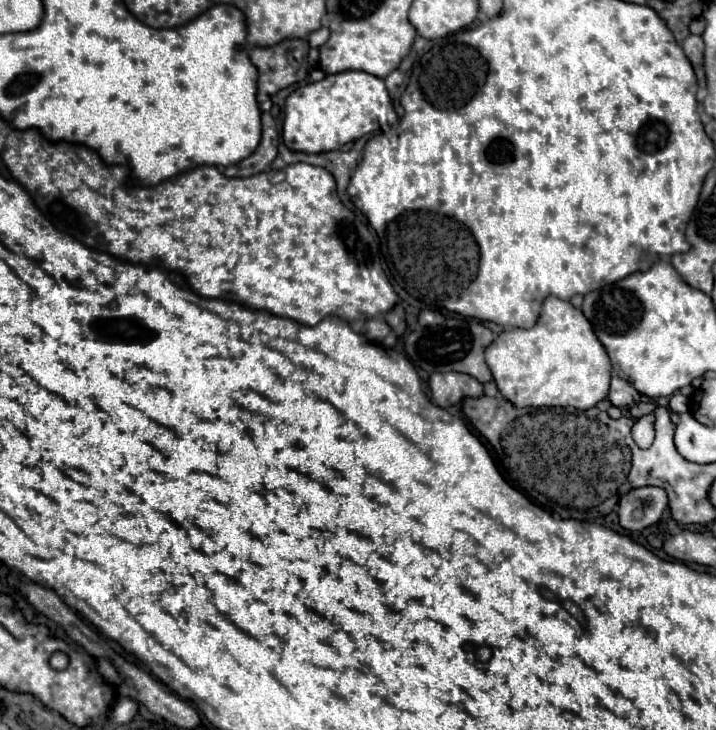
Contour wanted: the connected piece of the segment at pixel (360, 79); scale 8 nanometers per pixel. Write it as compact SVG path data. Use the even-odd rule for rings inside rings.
M347 70L293 90L285 102L281 136L289 150L317 154L337 150L365 134L386 132L397 120L387 86L381 78L359 70Z

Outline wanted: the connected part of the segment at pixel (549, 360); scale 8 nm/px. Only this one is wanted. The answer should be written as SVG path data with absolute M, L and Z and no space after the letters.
M547 296L533 328L503 330L485 350L499 392L515 406L593 408L609 392L611 362L583 312L567 300Z

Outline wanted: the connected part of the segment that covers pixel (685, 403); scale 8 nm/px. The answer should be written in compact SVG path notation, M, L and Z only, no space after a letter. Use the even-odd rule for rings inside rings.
M673 394L671 396L671 400L669 400L669 408L673 410L673 412L687 412L689 410L689 398L687 396L683 396L683 394Z

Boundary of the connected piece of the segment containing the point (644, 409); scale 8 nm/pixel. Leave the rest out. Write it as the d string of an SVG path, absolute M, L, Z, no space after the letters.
M641 400L641 402L637 402L637 404L633 404L631 406L631 416L633 418L641 418L641 416L645 416L645 414L651 414L651 412L655 412L655 402L653 400Z

